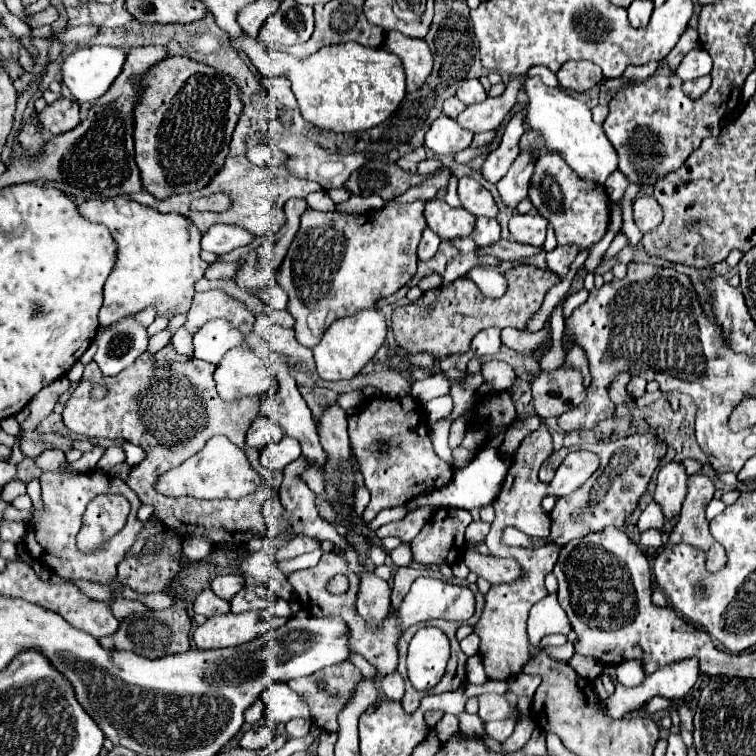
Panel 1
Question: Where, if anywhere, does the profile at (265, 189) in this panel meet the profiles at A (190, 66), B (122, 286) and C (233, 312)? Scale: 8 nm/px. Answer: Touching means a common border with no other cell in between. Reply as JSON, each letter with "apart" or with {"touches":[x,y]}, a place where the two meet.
{"A":{"touches":[195,190]},"B":{"touches":[181,215]},"C":"apart"}

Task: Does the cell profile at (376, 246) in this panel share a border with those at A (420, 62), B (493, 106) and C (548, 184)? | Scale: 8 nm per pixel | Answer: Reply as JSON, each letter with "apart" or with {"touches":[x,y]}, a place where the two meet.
{"A":"apart","B":"apart","C":"apart"}

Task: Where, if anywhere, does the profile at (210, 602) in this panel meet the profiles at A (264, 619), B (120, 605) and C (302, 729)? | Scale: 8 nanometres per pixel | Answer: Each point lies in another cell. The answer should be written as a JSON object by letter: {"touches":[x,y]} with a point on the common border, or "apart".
{"A":{"touches":[219,614]},"B":"apart","C":"apart"}

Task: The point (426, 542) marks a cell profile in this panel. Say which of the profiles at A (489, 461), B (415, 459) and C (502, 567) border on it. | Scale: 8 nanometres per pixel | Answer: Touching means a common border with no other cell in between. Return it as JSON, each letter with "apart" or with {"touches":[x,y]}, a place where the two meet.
{"A":{"touches":[453,507]},"B":"apart","C":{"touches":[463,552]}}

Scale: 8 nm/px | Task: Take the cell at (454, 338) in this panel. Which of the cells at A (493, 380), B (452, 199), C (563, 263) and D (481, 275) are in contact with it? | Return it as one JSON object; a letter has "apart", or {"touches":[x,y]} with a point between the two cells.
{"A":"apart","B":"apart","C":{"touches":[554,272]},"D":{"touches":[483,292]}}

